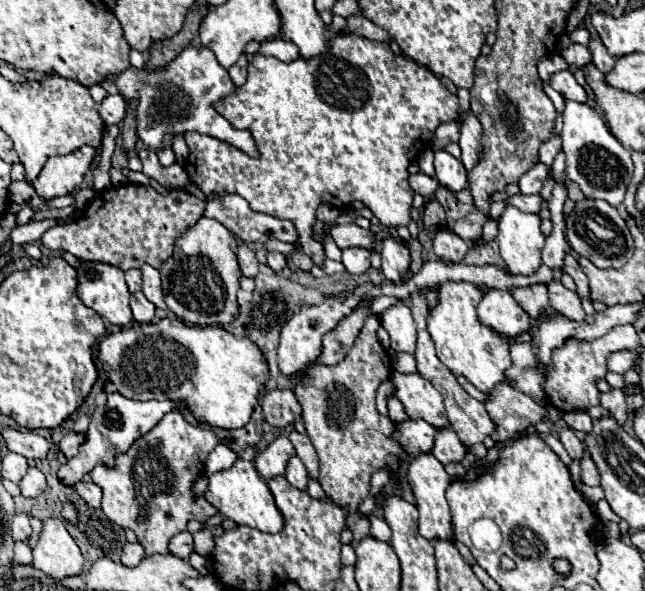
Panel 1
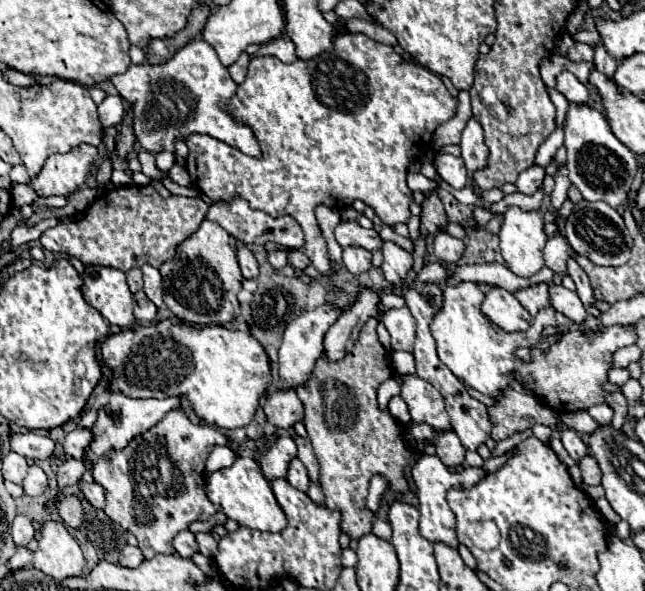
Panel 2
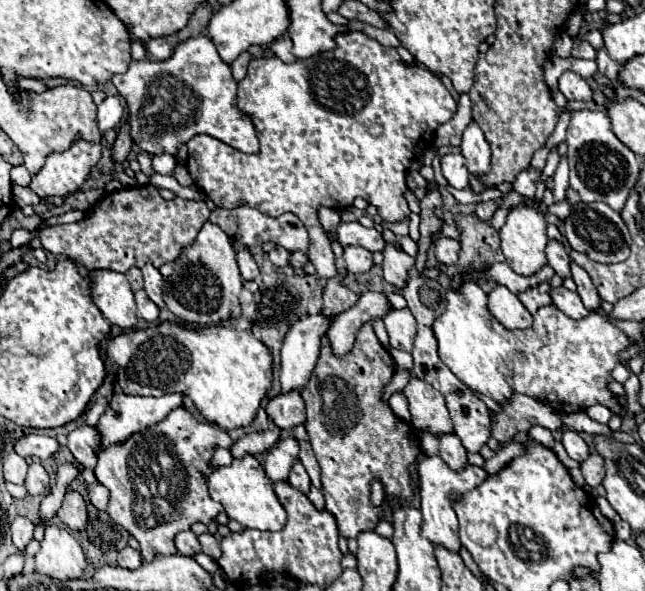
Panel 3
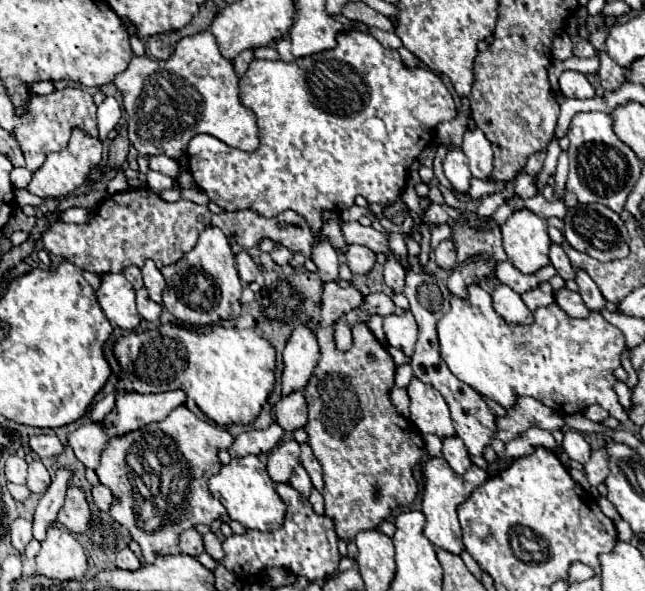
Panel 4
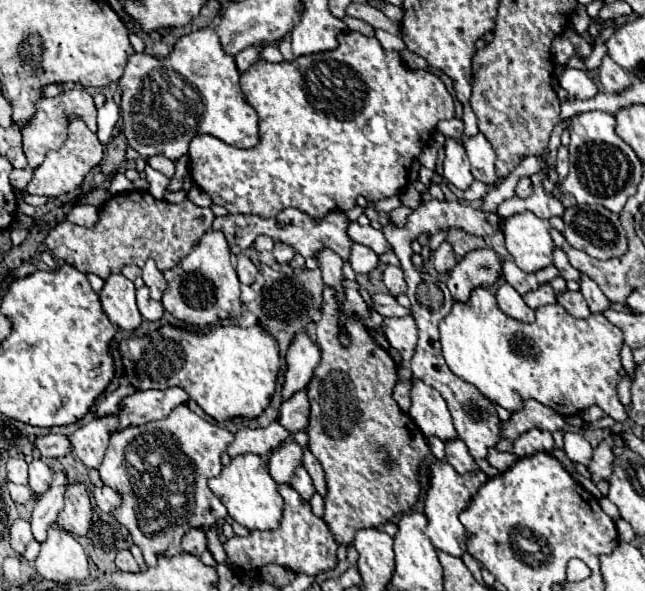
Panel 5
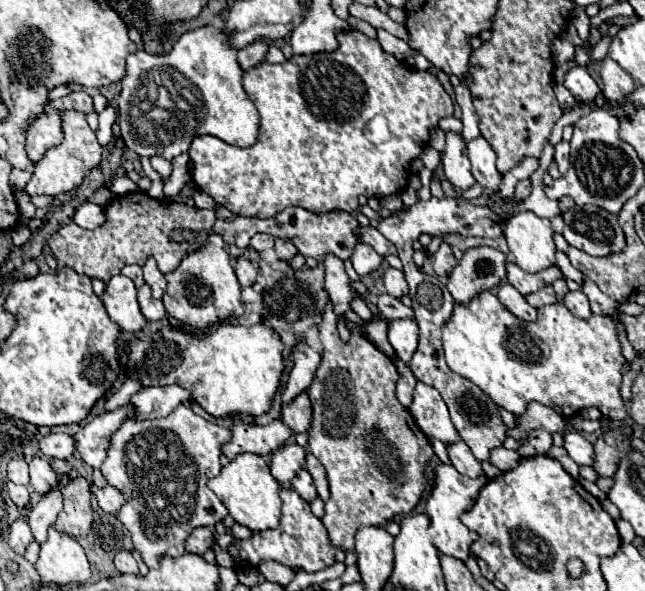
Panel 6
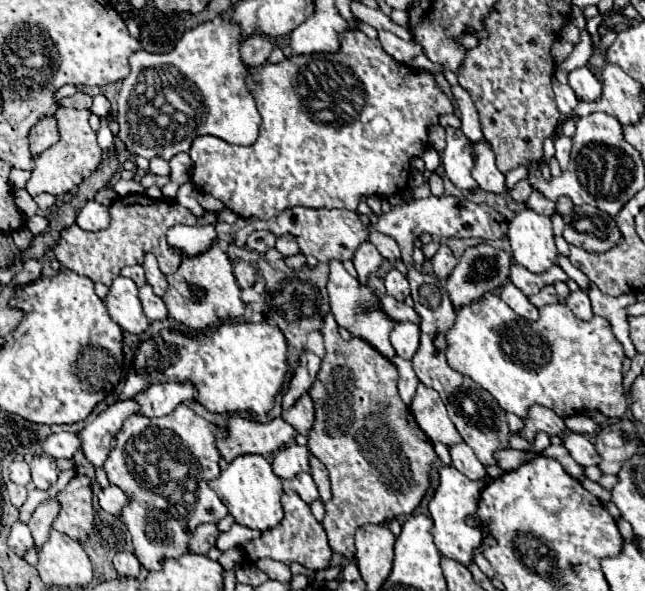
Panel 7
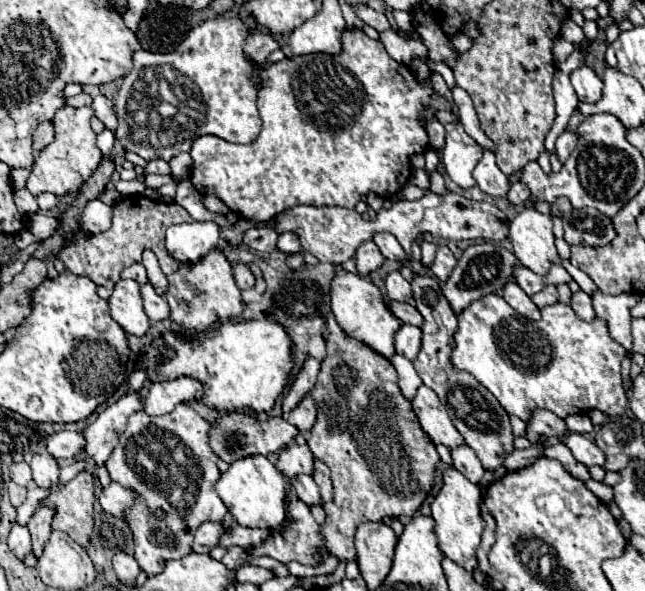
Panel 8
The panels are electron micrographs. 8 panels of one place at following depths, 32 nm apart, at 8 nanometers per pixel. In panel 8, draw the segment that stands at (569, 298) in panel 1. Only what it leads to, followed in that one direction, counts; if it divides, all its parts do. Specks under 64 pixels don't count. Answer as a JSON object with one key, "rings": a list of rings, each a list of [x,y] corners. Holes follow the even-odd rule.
{"rings":[[[582,290],[572,296],[572,308],[574,308],[574,312],[578,312],[578,316],[582,316],[582,320],[586,320],[586,322],[590,322],[590,320],[596,318],[594,306],[592,306],[592,296],[588,296],[588,294],[582,292]]]}

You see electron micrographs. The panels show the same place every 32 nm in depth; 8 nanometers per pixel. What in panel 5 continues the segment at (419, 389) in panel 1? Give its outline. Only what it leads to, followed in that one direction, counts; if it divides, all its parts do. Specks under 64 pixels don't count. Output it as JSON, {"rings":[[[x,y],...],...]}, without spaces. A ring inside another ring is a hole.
{"rings":[[[414,380],[412,386],[410,416],[426,436],[436,436],[442,442],[458,438],[444,398],[438,390],[422,384],[420,380]]]}

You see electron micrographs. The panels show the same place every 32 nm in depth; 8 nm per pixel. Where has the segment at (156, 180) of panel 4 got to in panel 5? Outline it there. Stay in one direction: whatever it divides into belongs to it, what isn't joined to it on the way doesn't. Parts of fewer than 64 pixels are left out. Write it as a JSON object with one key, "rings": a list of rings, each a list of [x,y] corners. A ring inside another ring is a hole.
{"rings":[[[146,160],[146,178],[148,178],[148,182],[150,182],[148,192],[150,192],[154,198],[162,200],[162,198],[164,198],[164,190],[166,190],[166,186],[168,186],[168,178],[166,178],[164,174],[152,170],[152,168],[148,166],[148,160]]]}

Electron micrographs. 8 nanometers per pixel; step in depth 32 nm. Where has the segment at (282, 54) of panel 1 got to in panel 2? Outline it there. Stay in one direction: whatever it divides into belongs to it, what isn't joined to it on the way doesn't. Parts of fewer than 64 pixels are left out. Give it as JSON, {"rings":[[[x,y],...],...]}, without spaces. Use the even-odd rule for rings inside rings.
{"rings":[[[280,36],[280,38],[276,38],[276,40],[268,42],[268,44],[264,44],[264,46],[262,46],[262,50],[260,50],[260,54],[276,56],[276,58],[280,58],[280,60],[282,60],[282,62],[286,62],[286,64],[290,64],[290,62],[294,62],[294,60],[296,60],[294,44],[292,44],[292,40],[290,40],[290,38],[286,38],[286,36]]]}

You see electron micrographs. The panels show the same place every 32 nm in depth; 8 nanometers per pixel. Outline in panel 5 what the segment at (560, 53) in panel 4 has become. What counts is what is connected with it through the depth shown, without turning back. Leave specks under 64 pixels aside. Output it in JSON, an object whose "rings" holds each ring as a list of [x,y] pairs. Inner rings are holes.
{"rings":[[[560,34],[560,36],[554,38],[554,42],[552,42],[552,56],[554,56],[556,64],[564,66],[574,54],[576,54],[574,46],[572,46],[572,42],[564,34]]]}

